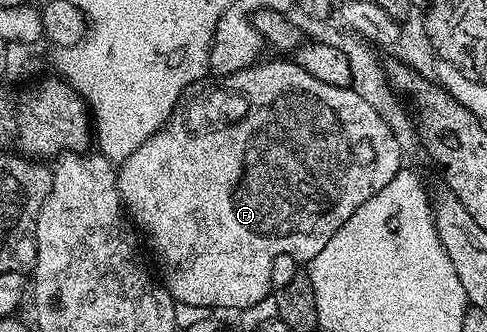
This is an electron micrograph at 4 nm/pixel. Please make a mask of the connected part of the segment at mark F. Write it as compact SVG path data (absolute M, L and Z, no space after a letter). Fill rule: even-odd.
M274 59L278 60L270 60L267 64L255 62L236 74L203 78L191 84L178 99L173 114L166 119L166 125L148 137L128 159L121 161L117 169L118 192L122 196L125 211L144 236L146 231L146 236L162 263L161 279L164 287L179 305L241 310L271 295L270 279L274 276L274 259L277 256L291 256L302 262L316 258L316 254L328 246L328 238L332 238L332 234L344 226L346 217L356 214L357 208L364 206L364 202L376 194L376 190L384 190L384 186L388 186L388 182L392 182L392 178L403 167L404 155L385 119L376 110L372 110L352 87L328 85L308 74L293 59Z

